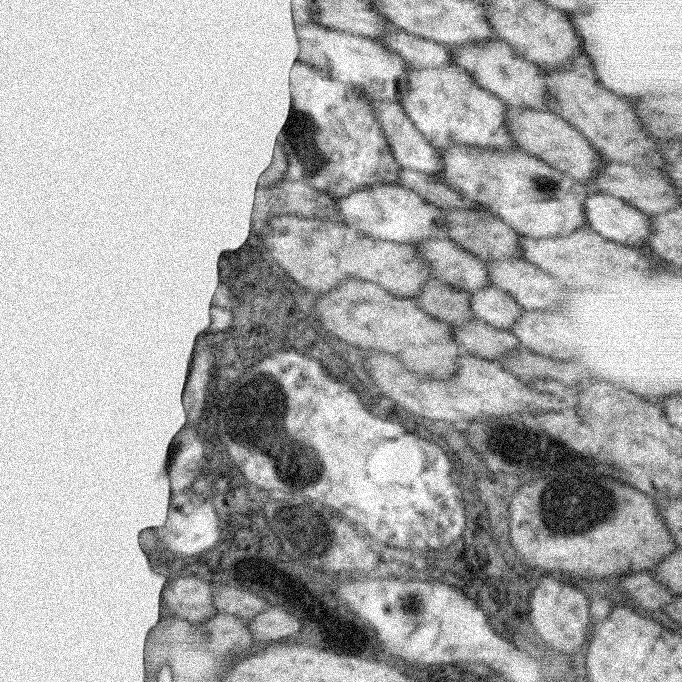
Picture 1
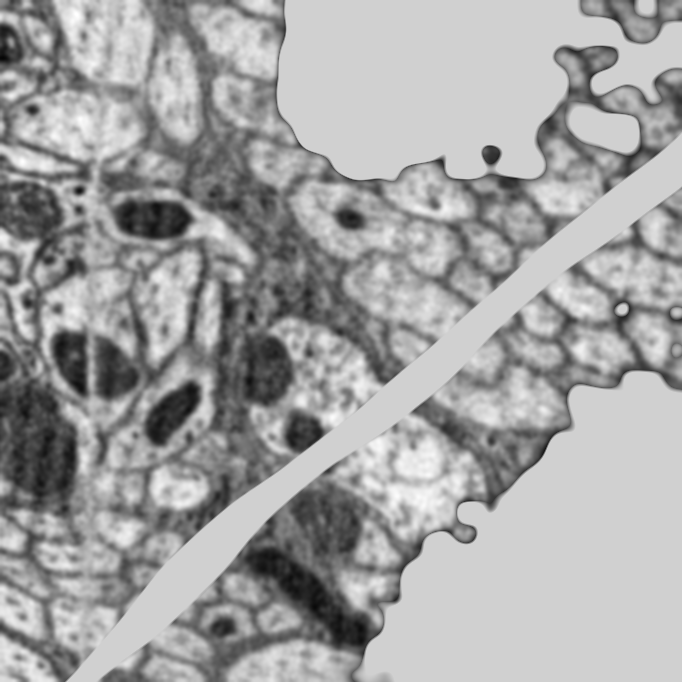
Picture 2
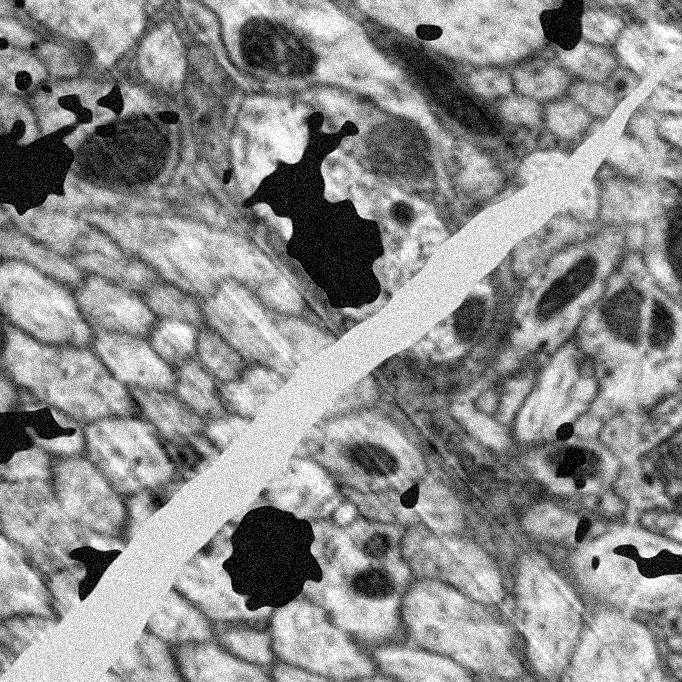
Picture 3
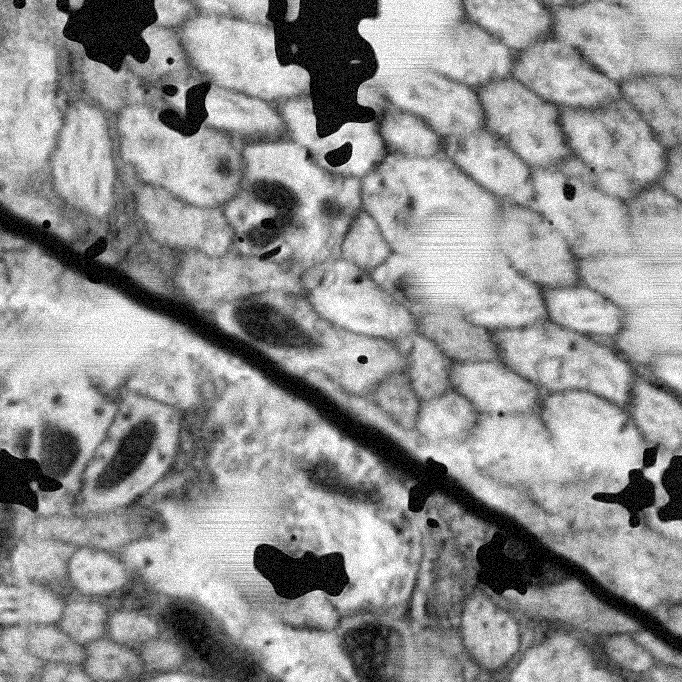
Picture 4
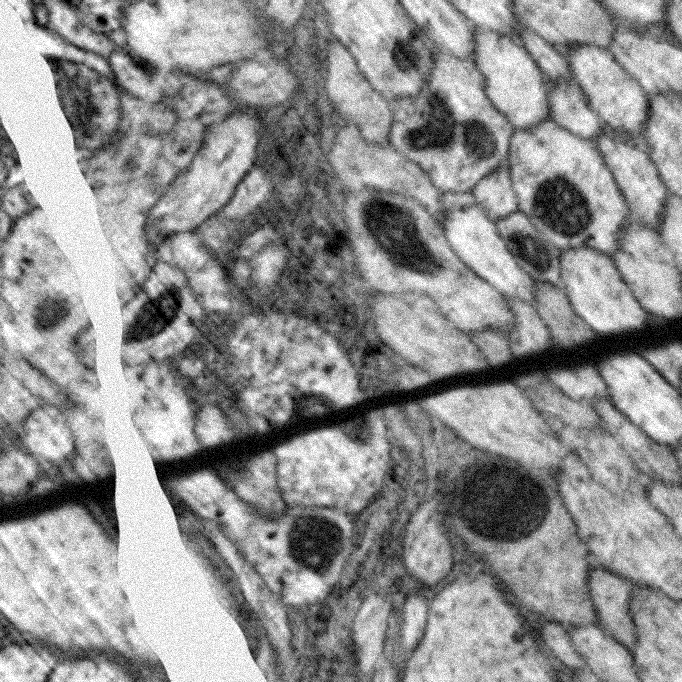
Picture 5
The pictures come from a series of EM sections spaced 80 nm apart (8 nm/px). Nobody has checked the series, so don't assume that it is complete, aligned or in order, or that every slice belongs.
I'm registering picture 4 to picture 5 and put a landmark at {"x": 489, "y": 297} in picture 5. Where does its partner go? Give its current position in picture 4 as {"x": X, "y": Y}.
{"x": 393, "y": 354}

